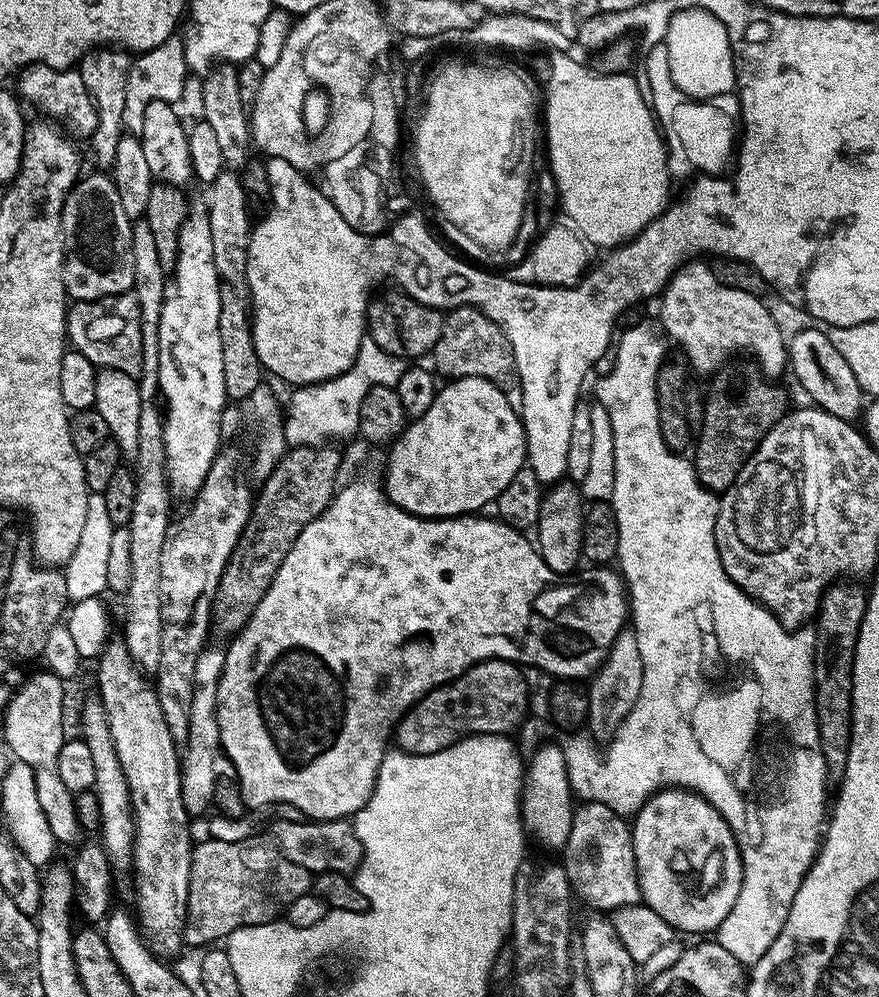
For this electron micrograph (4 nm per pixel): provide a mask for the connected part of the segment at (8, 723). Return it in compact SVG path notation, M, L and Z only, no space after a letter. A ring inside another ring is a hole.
M39 670L20 689L11 693L9 704L2 715L4 721L4 740L9 753L16 756L21 765L32 769L36 774L36 793L38 806L50 822L50 834L54 834L57 845L81 843L80 816L76 813L77 797L58 778L56 759L58 750L62 750L66 733L64 733L64 688L65 681L47 670Z

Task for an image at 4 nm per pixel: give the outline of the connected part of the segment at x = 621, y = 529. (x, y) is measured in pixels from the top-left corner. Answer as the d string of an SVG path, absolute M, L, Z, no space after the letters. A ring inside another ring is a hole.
M640 324L637 328L628 328L624 333L619 336L614 344L614 352L616 348L616 357L612 360L612 369L601 378L596 384L596 397L595 399L606 410L606 414L610 414L610 430L614 434L614 488L610 497L610 503L614 514L616 515L616 525L618 526L618 546L616 547L616 560L618 561L618 571L626 585L627 599L630 601L630 628L636 634L636 641L638 642L638 654L642 654L642 680L640 686L640 693L634 702L632 709L626 714L620 727L612 733L610 739L607 741L608 749L604 752L604 760L596 760L596 756L592 753L592 748L588 744L576 744L573 748L565 747L564 761L568 764L568 780L572 784L573 793L580 794L580 792L588 792L587 799L597 804L605 804L610 806L610 810L614 810L619 816L625 818L631 817L636 811L653 795L653 793L661 791L665 788L687 788L689 792L697 792L702 798L706 798L706 802L710 802L710 806L714 806L714 810L718 810L718 814L722 814L722 818L730 826L730 830L736 839L736 846L740 851L740 858L742 864L741 886L738 890L738 896L734 898L734 904L730 906L730 912L726 914L726 918L720 927L714 933L715 943L721 944L726 950L730 950L730 954L734 954L734 958L738 958L741 964L751 966L757 964L762 958L762 954L766 954L766 950L770 950L770 946L774 942L774 938L778 938L778 934L782 930L782 926L786 922L786 918L790 914L790 906L794 902L794 898L798 894L798 890L802 886L804 876L810 870L813 860L816 858L816 853L820 851L820 841L822 839L822 825L826 820L826 804L824 808L824 778L829 775L828 764L824 761L824 756L821 754L820 735L816 732L816 697L814 695L814 685L812 682L812 647L816 645L816 634L811 627L804 626L799 630L789 630L783 628L778 622L778 618L774 618L774 614L770 610L766 610L761 606L757 600L751 600L745 592L739 588L738 585L726 574L726 570L720 564L720 555L716 549L716 536L712 533L712 527L716 525L716 506L718 503L717 497L708 489L700 485L700 480L696 477L696 469L691 459L683 460L683 455L677 454L672 449L666 446L666 442L662 442L662 434L660 433L660 423L658 422L658 410L656 409L656 371L659 370L664 356L664 344L660 341L661 333L655 332L652 328L647 328L646 325Z

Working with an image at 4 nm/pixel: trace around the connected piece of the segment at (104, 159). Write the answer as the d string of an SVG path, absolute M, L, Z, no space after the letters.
M101 46L87 52L78 65L80 80L84 83L83 91L96 106L98 124L90 138L92 156L100 166L111 166L114 162L114 150L118 150L118 142L122 135L124 121L124 103L126 102L126 86L128 85L128 70L130 56L127 51L115 46Z

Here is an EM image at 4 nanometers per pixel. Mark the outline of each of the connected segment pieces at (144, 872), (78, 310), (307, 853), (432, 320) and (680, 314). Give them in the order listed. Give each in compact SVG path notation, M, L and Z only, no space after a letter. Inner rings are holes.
M116 638L116 641L113 639L108 642L100 653L96 665L96 684L100 687L98 700L104 706L104 713L110 726L110 738L114 738L114 750L118 750L118 762L122 764L122 774L126 776L126 786L132 799L132 821L136 824L130 865L130 872L136 875L134 912L148 947L157 957L169 958L168 956L174 955L179 948L185 947L184 921L188 917L188 886L194 847L192 832L188 829L190 817L182 802L181 753L178 751L178 741L170 734L170 726L166 726L162 706L158 706L155 687L149 681L148 684L144 681L145 673L137 668L123 639Z
M123 292L97 300L78 300L68 309L66 340L75 351L81 352L97 369L117 368L139 377L142 366L142 322L135 292Z
M306 818L302 822L276 820L271 825L271 839L275 847L290 862L298 862L307 872L317 874L334 871L345 874L355 873L364 856L362 846L356 837L355 827L347 819L342 820L314 820ZM276 839L276 840L275 840Z
M391 290L373 295L368 302L367 339L373 340L382 351L391 356L398 356L412 362L415 356L427 357L436 345L442 332L445 313L438 308L431 308L418 302L413 296L407 296L399 290Z
M685 262L672 273L667 284L659 293L660 320L664 323L663 331L673 336L684 351L683 359L689 365L693 364L700 372L711 374L725 362L731 361L735 352L745 352L745 357L751 358L756 367L769 378L780 378L788 368L788 349L785 333L780 333L774 317L768 313L760 296L751 296L742 290L734 290L730 286L722 286L718 278L714 278L711 267L707 263L692 264Z

